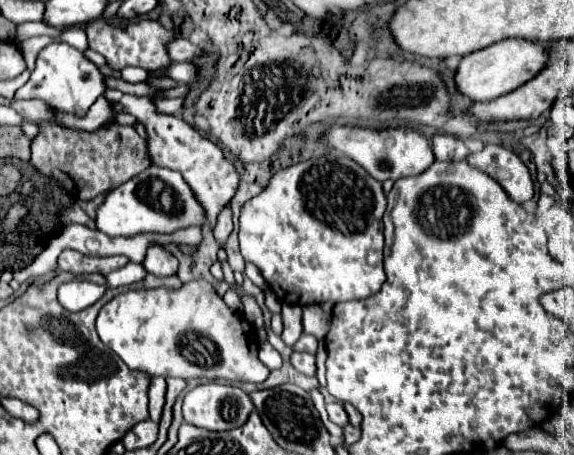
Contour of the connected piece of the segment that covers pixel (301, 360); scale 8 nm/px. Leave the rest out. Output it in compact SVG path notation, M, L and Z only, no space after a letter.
M293 352L291 364L293 364L299 372L303 372L303 374L307 374L307 376L315 376L315 372L317 372L315 354L299 354L299 352Z

